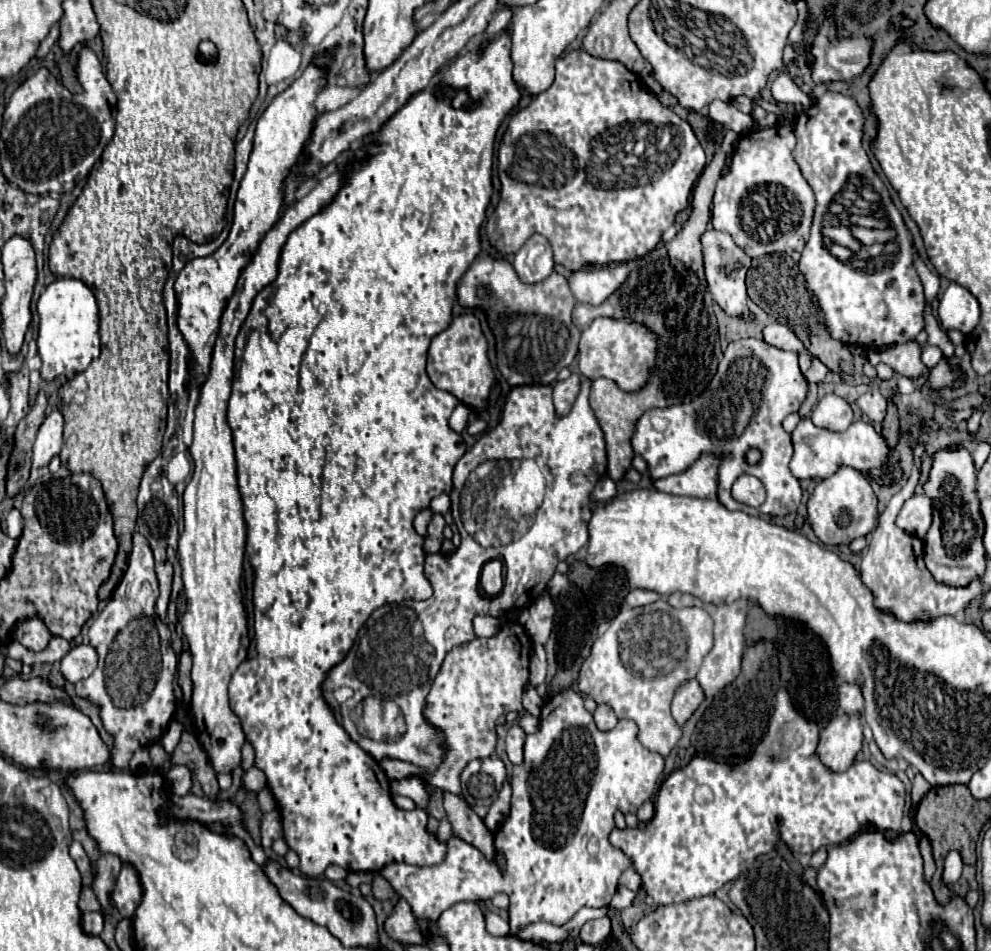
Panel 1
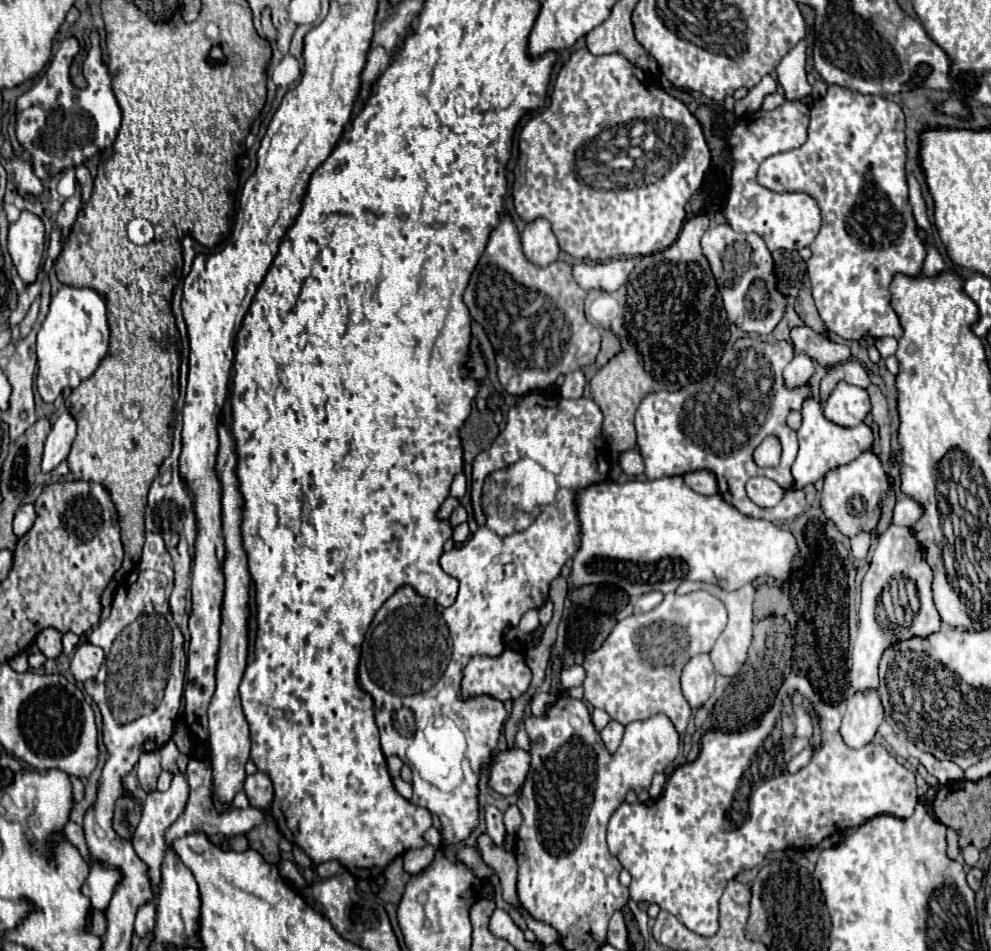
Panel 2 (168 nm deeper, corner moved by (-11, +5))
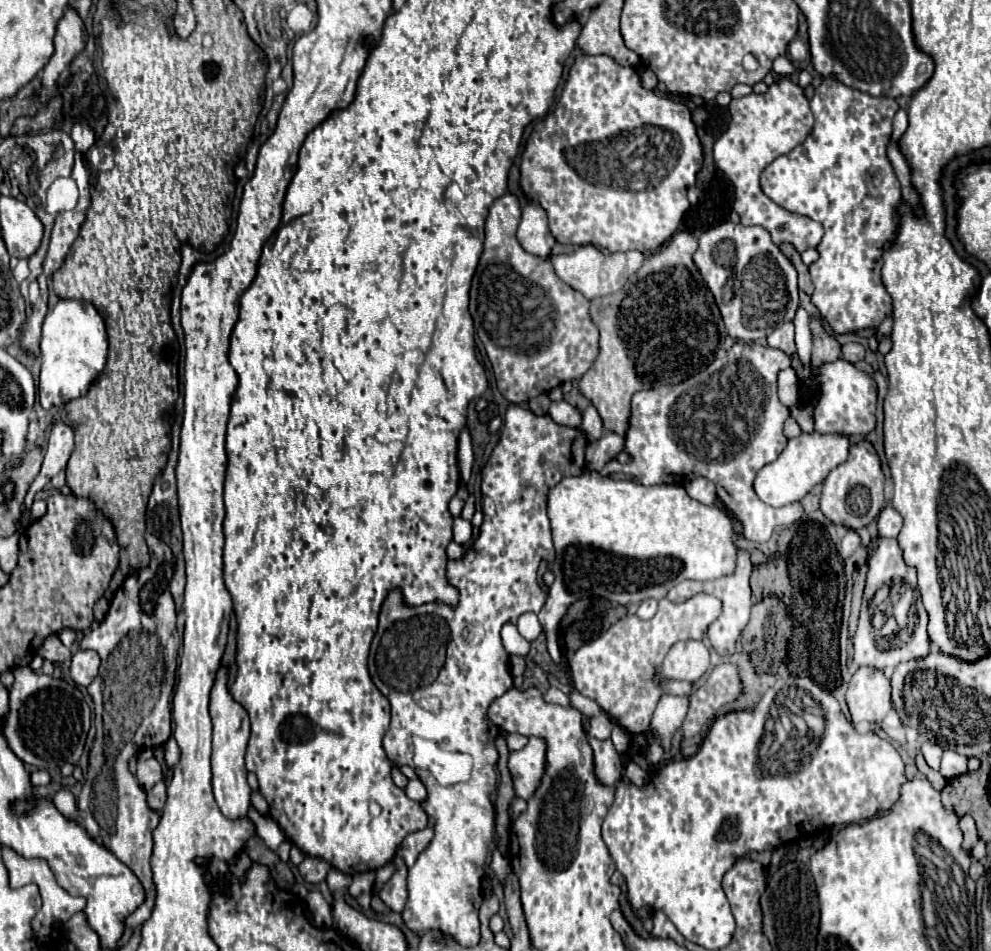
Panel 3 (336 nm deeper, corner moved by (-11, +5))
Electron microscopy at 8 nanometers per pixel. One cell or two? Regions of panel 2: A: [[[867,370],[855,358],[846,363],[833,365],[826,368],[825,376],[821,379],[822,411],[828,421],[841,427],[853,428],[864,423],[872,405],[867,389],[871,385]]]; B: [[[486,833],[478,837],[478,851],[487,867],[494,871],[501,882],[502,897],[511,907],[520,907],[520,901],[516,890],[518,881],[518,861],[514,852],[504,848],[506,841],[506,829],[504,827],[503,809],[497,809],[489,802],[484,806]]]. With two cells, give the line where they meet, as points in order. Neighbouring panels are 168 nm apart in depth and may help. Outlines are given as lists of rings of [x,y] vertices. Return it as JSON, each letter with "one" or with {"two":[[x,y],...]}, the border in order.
{"A":{"two":[[866,389],[857,384],[841,380],[830,391],[823,404]]},"B":{"two":[[486,831],[486,834],[492,841],[503,848]]}}

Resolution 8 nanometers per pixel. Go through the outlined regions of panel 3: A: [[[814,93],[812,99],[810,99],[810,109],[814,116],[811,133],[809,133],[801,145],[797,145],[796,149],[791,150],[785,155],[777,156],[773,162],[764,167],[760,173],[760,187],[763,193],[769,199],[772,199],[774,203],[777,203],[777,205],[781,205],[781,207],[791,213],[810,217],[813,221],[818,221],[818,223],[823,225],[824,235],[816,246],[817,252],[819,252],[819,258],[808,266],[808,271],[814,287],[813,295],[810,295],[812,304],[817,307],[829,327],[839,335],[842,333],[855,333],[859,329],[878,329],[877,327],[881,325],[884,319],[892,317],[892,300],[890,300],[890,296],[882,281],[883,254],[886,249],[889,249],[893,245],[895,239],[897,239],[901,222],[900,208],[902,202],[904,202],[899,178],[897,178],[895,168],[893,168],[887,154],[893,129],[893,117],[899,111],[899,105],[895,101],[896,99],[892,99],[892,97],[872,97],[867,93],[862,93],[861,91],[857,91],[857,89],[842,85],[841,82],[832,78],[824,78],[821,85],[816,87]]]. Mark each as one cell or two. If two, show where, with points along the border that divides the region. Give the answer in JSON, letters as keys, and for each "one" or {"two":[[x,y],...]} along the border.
{"A":"one"}

